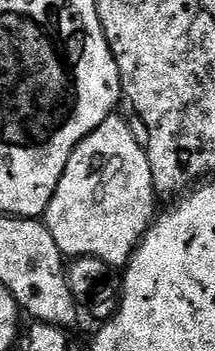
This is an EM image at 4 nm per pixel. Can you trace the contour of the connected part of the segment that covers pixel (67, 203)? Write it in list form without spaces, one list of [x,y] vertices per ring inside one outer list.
[[[113,114],[76,147],[74,154],[70,154],[70,162],[66,162],[58,190],[54,190],[54,198],[50,198],[50,206],[42,219],[50,234],[54,234],[54,242],[58,242],[58,250],[65,257],[93,256],[113,266],[124,266],[152,227],[158,212],[156,203],[158,197],[152,184],[147,151],[133,137],[129,121],[120,114]]]

